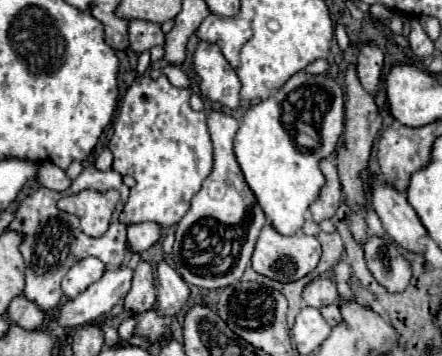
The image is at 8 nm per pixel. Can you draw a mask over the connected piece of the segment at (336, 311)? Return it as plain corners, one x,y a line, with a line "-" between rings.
336,304
324,306
324,308
320,308
320,312
322,312
324,320
326,320
330,326
336,326
336,324
342,320
342,316
340,316
340,308
338,308

